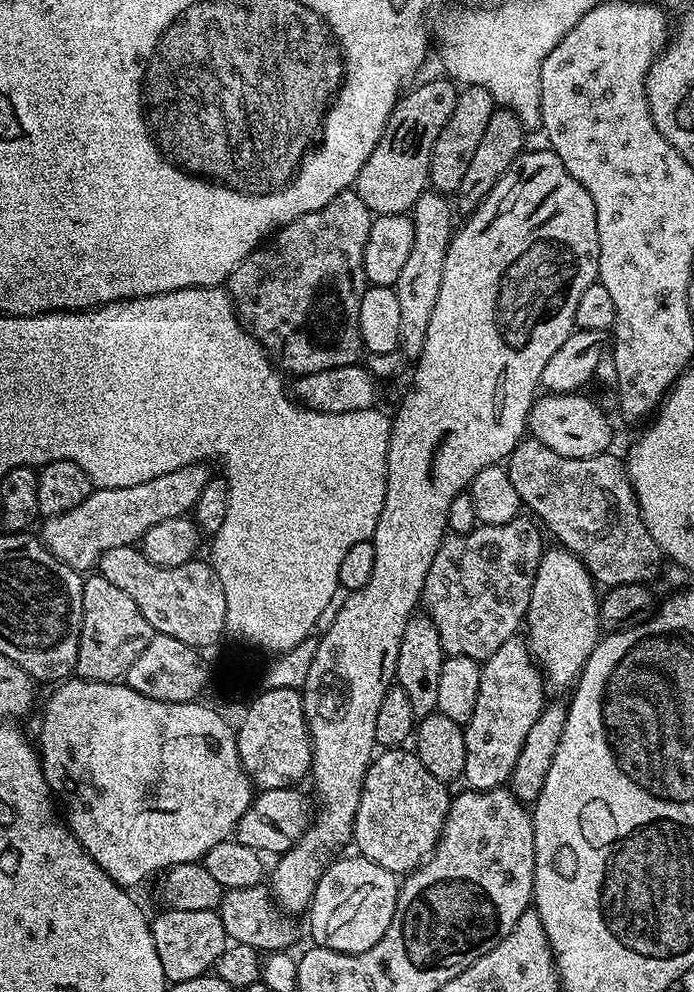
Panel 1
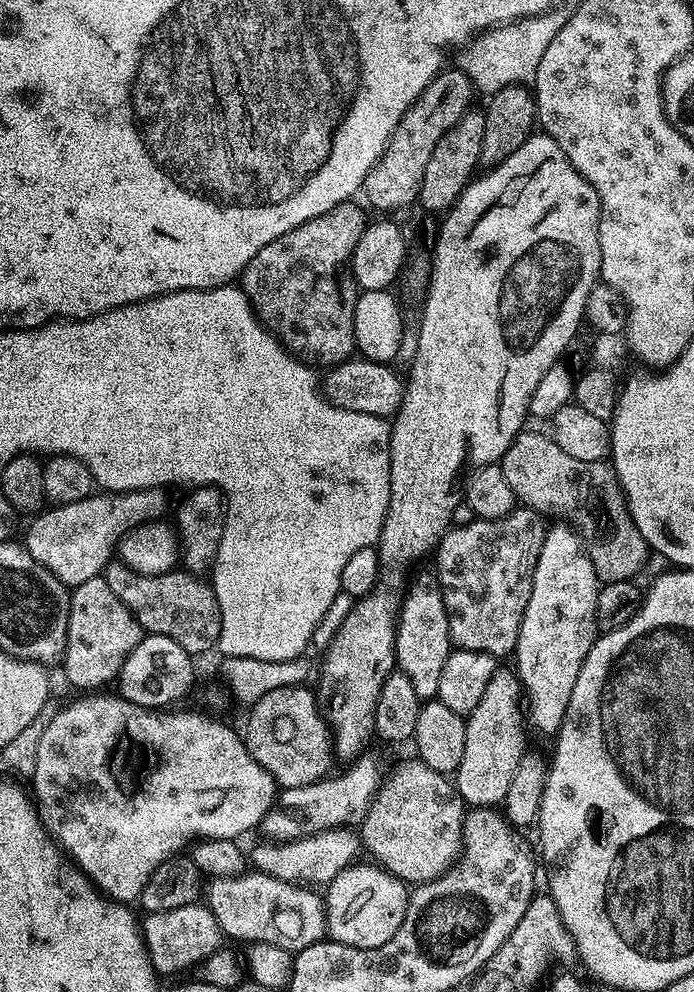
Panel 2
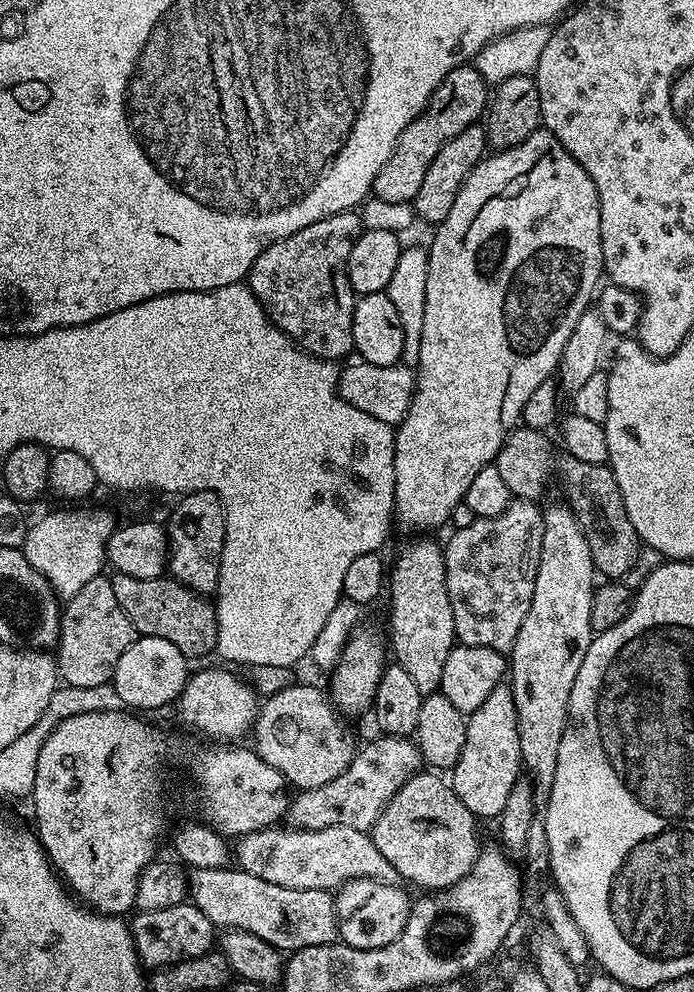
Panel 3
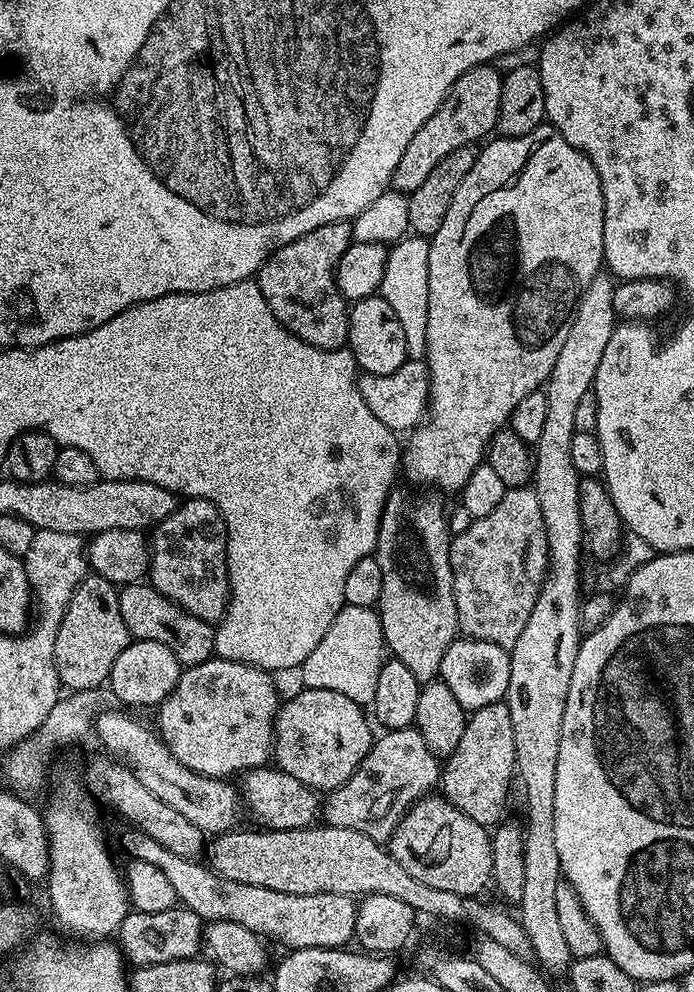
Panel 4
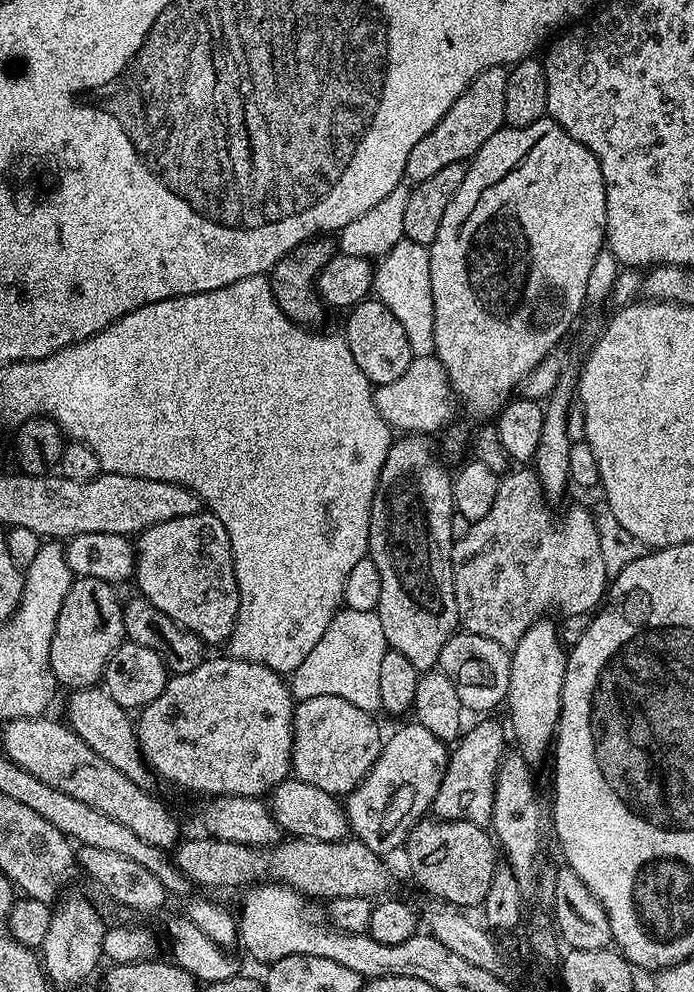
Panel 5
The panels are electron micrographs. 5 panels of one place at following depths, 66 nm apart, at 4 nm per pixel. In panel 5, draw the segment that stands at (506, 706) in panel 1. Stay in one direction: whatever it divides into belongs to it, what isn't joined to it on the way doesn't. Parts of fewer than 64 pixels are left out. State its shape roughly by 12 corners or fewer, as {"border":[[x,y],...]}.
{"border":[[480,718],[455,741],[431,811],[491,825],[506,728]]}

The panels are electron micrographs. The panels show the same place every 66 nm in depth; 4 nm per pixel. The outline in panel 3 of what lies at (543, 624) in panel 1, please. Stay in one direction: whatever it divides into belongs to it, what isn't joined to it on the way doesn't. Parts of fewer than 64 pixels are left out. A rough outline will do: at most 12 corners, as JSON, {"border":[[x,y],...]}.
{"border":[[545,507],[510,653],[520,758],[547,804],[592,645],[590,547]]}

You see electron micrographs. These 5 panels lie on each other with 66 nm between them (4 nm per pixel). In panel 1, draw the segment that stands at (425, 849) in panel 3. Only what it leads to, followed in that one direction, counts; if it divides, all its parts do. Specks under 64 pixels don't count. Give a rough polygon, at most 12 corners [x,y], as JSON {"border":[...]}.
{"border":[[415,751],[368,765],[355,851],[397,874],[432,855],[450,807]]}

